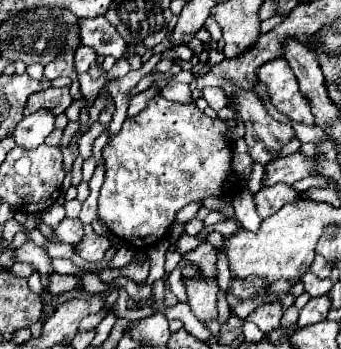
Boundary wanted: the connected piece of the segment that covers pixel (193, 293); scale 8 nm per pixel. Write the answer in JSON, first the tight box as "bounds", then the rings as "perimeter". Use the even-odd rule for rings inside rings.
{"bounds":[187,273,217,323],"perimeter":[[[199,273],[187,281],[187,295],[189,305],[195,317],[203,323],[217,319],[217,283],[215,281],[201,281]]]}

